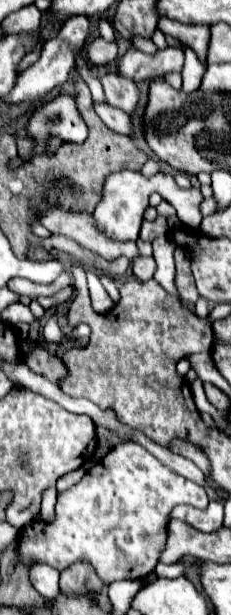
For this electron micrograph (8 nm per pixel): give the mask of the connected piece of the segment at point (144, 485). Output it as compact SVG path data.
M127 441L113 447L99 463L95 463L85 473L85 477L77 485L57 495L53 521L35 519L29 525L21 527L17 539L17 555L27 565L45 563L59 571L67 569L77 561L85 561L95 569L95 573L105 585L119 579L145 579L149 573L155 571L159 563L159 555L165 547L165 525L169 521L169 513L179 503L189 503L193 507L205 509L209 497L201 485L167 469L139 443Z

